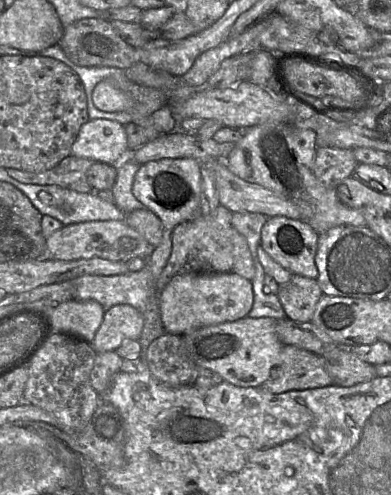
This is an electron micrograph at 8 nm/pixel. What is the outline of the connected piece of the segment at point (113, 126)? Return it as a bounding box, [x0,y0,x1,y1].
[71,119,128,165]

